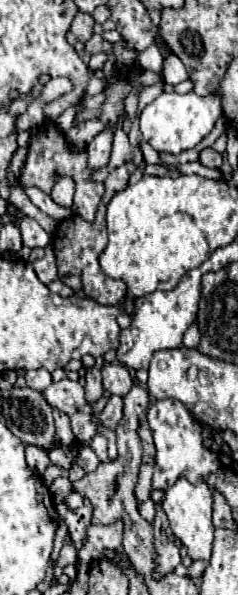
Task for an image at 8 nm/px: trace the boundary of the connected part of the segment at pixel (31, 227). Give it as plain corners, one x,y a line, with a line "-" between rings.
24,216
20,222
20,232
22,232
22,242
28,248
36,248
36,246
46,248
50,244
50,236
44,232
44,228
34,218

